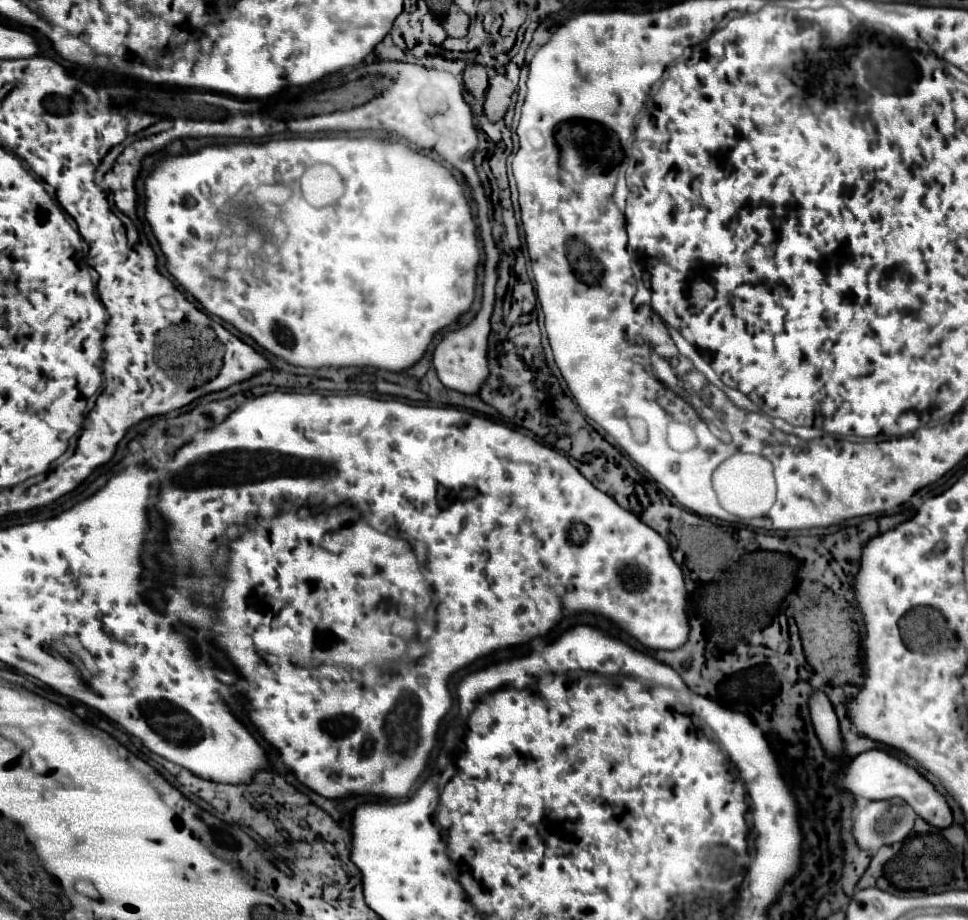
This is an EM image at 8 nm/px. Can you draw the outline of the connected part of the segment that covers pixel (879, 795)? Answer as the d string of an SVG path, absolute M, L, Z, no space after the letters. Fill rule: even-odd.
M868 750L860 756L852 758L852 762L842 770L840 774L840 788L850 792L858 800L886 800L886 798L902 798L906 800L918 816L922 816L926 822L946 828L952 824L952 810L946 802L946 798L934 788L934 784L924 778L918 770L914 770L910 764L906 764L900 756L884 752L884 750Z

